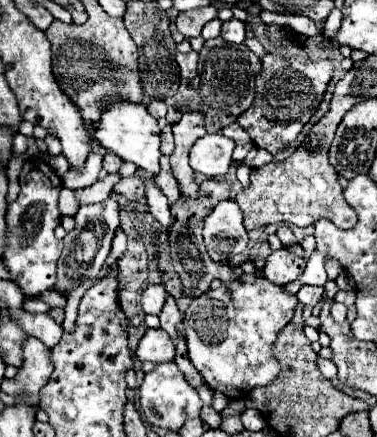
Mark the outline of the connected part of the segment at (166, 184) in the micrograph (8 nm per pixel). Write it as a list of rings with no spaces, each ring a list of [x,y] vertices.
[[[162,154],[160,156],[160,174],[156,176],[156,186],[168,196],[168,200],[170,200],[170,204],[174,204],[174,200],[180,196],[180,184],[174,180],[174,174],[172,174],[172,170],[170,170],[170,162],[168,162],[168,156],[166,154]]]

